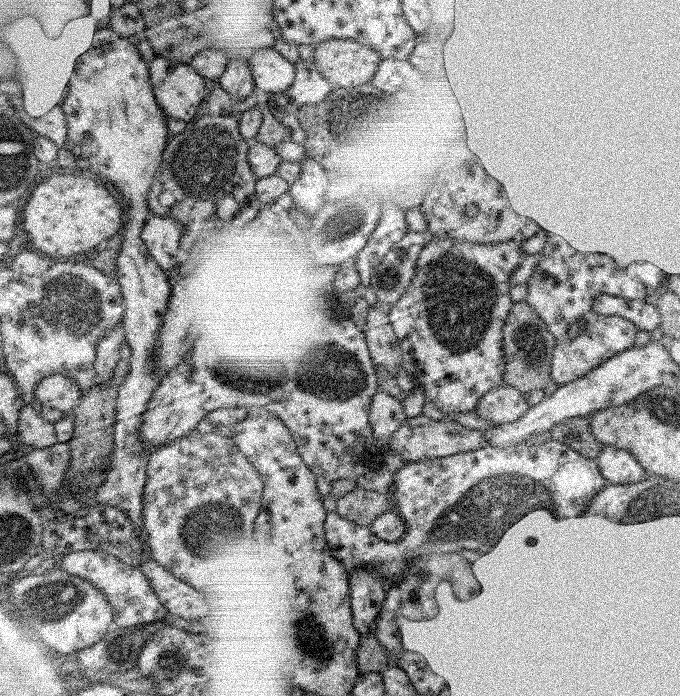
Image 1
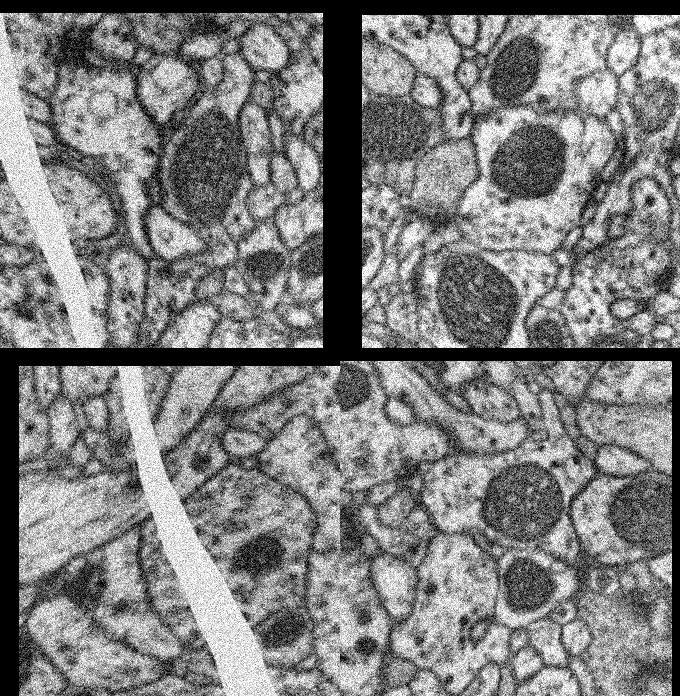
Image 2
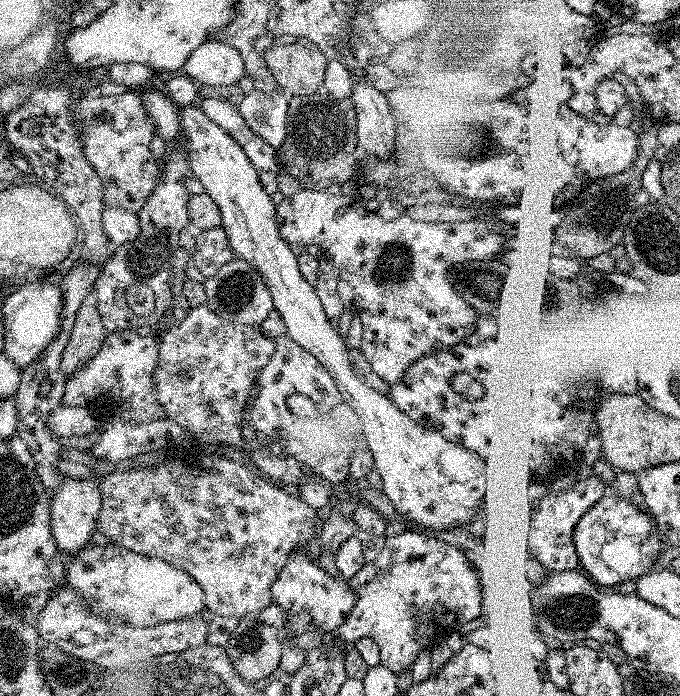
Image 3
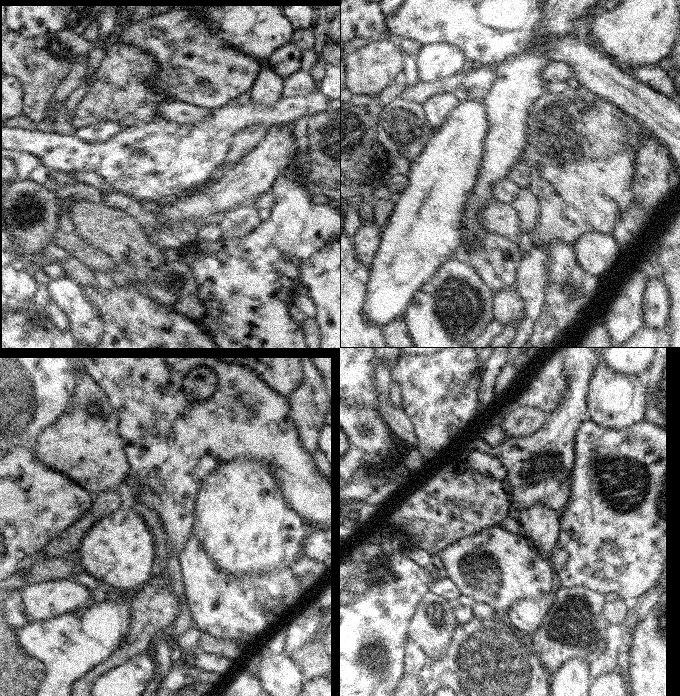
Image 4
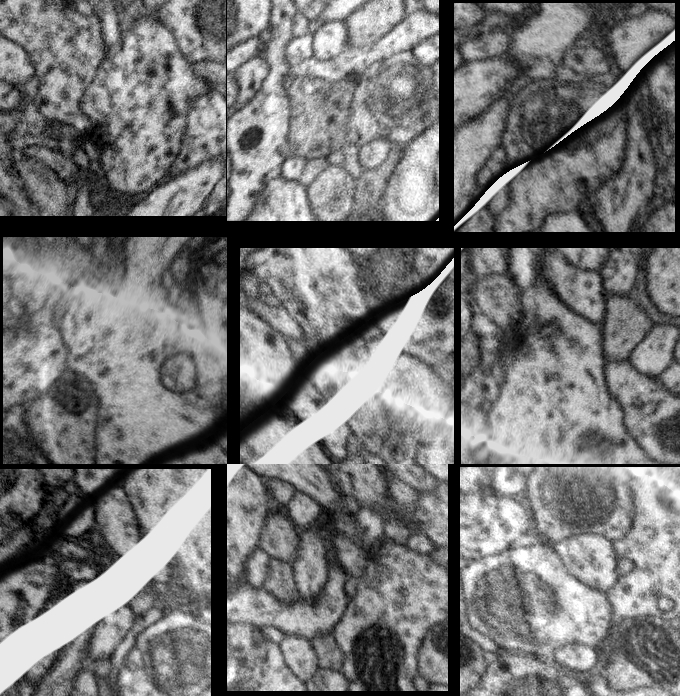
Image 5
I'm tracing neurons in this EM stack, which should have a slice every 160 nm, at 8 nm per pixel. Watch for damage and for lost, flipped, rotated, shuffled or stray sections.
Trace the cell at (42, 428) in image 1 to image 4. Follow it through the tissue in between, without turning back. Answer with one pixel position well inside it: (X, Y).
(630, 353)

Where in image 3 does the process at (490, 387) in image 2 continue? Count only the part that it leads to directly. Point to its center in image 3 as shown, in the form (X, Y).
(551, 429)

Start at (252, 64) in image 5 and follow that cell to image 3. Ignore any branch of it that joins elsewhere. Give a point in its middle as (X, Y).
(403, 60)

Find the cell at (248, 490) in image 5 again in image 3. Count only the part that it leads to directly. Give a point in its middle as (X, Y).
(432, 483)

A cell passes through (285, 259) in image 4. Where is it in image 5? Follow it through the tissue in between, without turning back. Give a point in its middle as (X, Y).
(255, 131)

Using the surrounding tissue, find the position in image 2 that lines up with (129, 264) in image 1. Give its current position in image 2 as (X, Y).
(137, 260)

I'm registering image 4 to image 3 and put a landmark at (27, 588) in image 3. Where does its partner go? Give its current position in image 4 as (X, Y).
(579, 558)

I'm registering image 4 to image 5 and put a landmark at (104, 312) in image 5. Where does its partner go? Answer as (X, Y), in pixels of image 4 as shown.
(113, 309)

